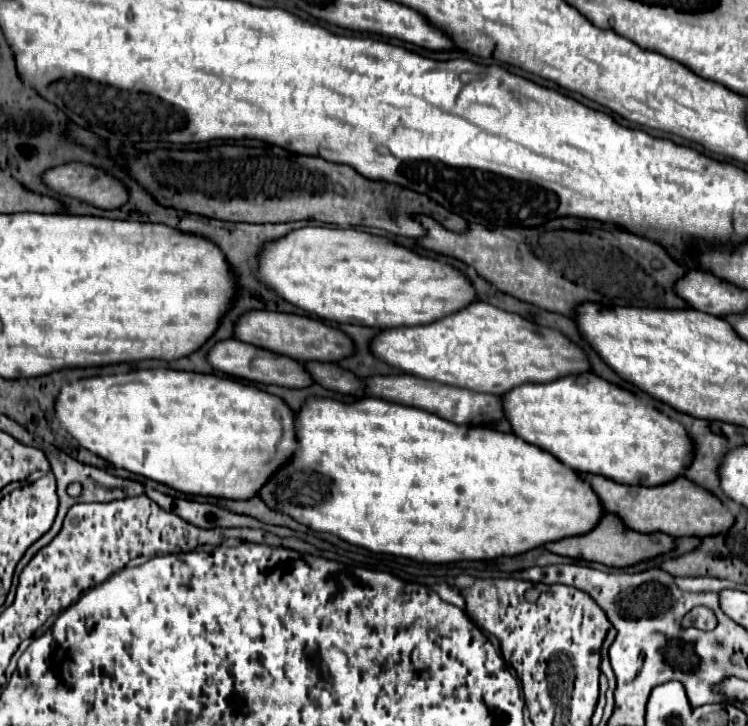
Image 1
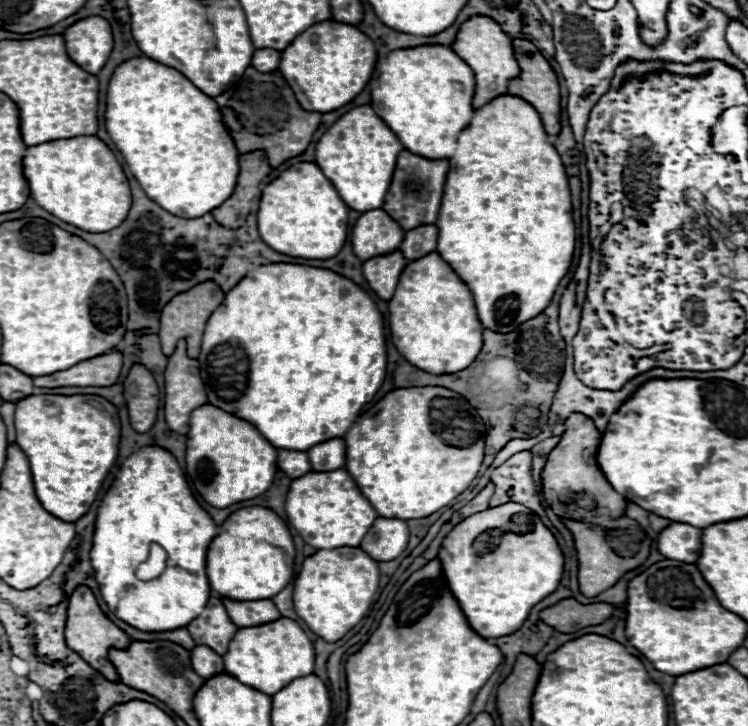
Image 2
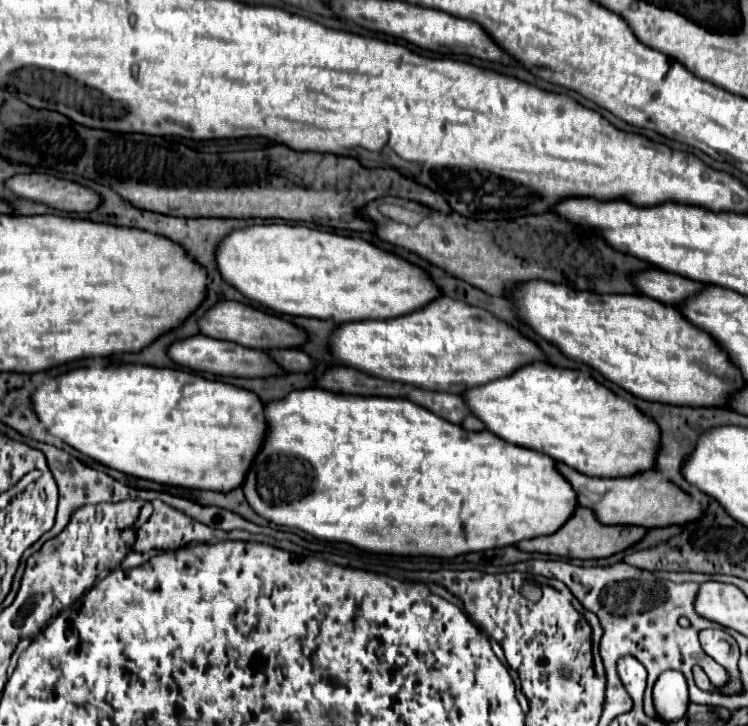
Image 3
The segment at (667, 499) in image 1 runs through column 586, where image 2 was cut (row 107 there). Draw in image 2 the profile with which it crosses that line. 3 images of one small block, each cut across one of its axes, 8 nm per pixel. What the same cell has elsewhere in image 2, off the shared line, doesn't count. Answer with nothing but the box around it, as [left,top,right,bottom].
[452,16,520,110]

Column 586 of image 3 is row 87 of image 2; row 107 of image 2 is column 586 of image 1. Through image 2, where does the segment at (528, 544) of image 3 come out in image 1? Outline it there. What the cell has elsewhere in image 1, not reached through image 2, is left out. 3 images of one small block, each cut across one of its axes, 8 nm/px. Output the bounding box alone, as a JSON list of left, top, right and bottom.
[544,514,674,566]

